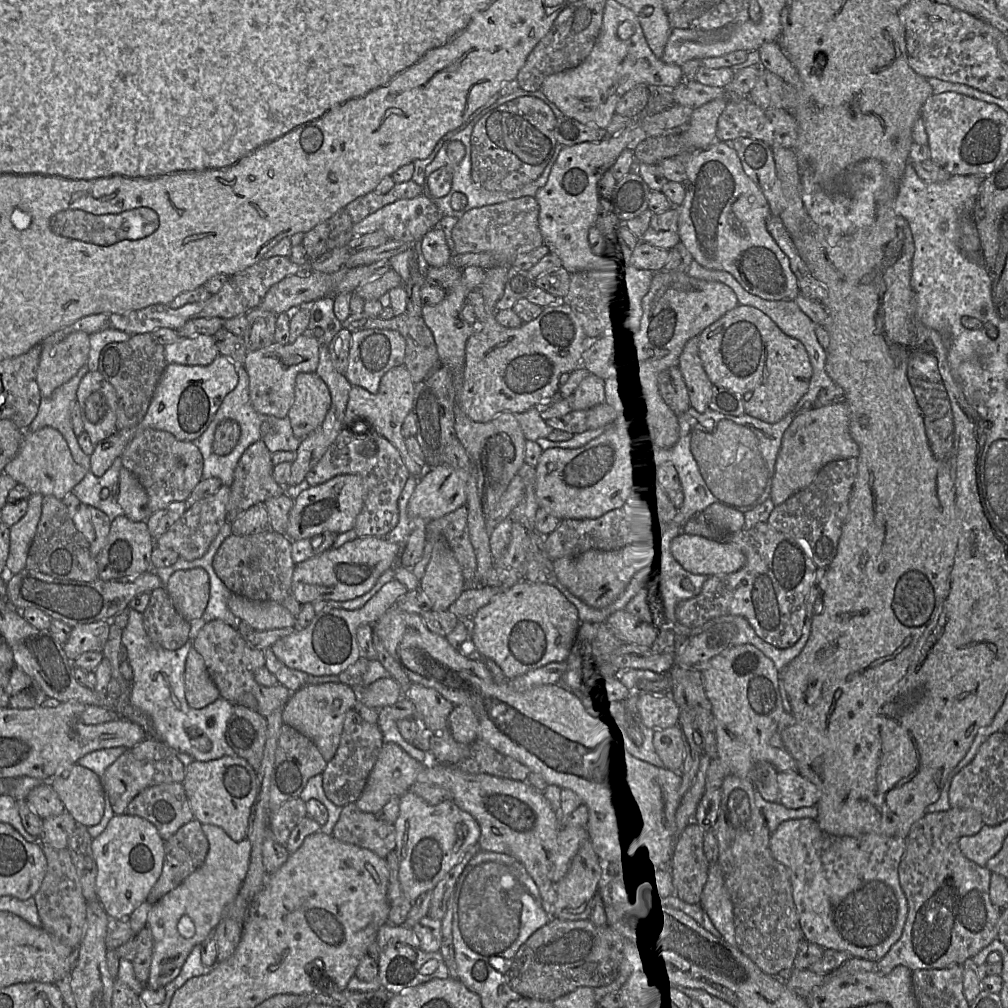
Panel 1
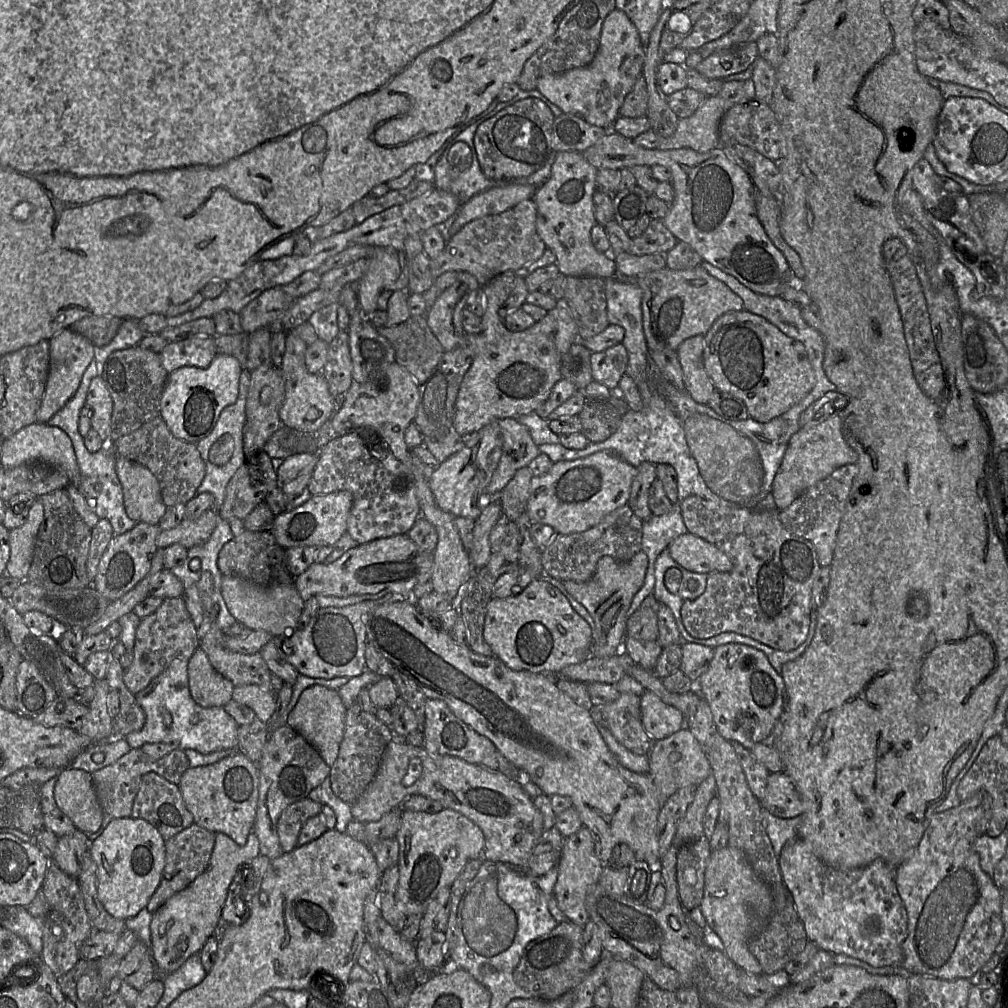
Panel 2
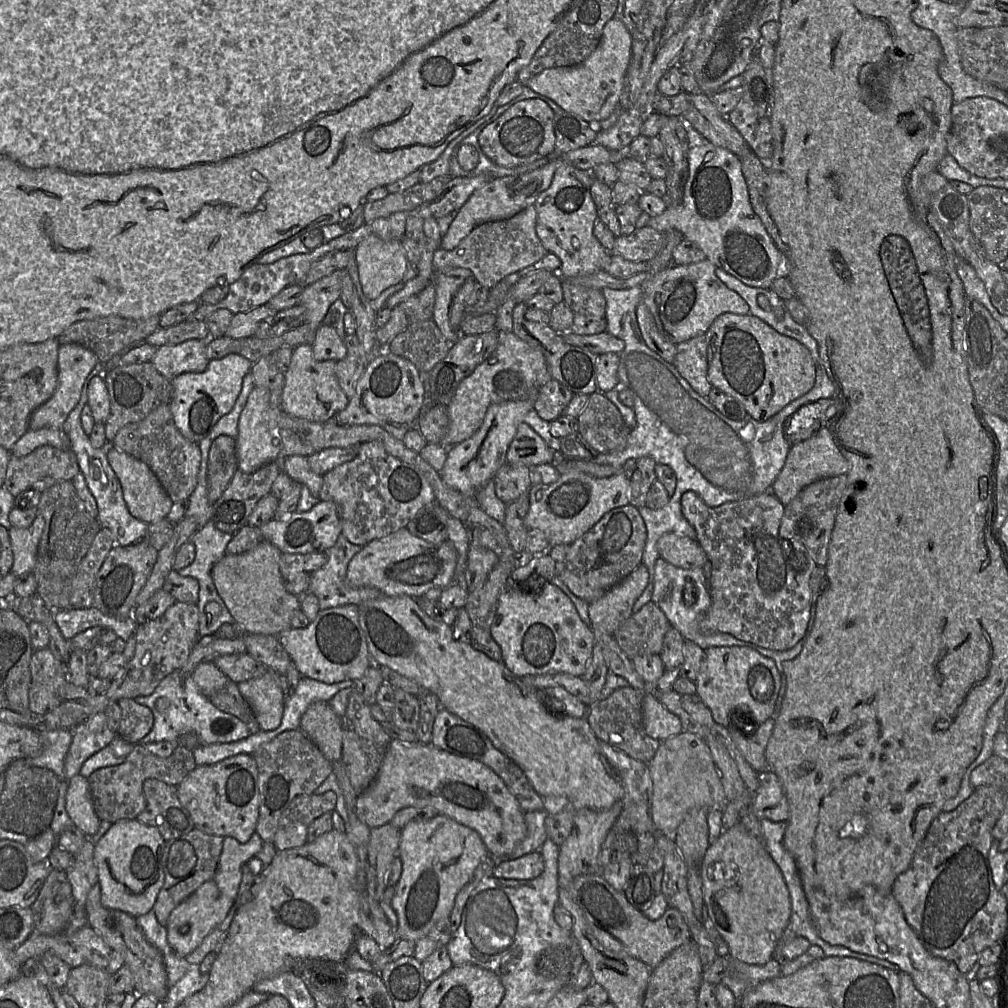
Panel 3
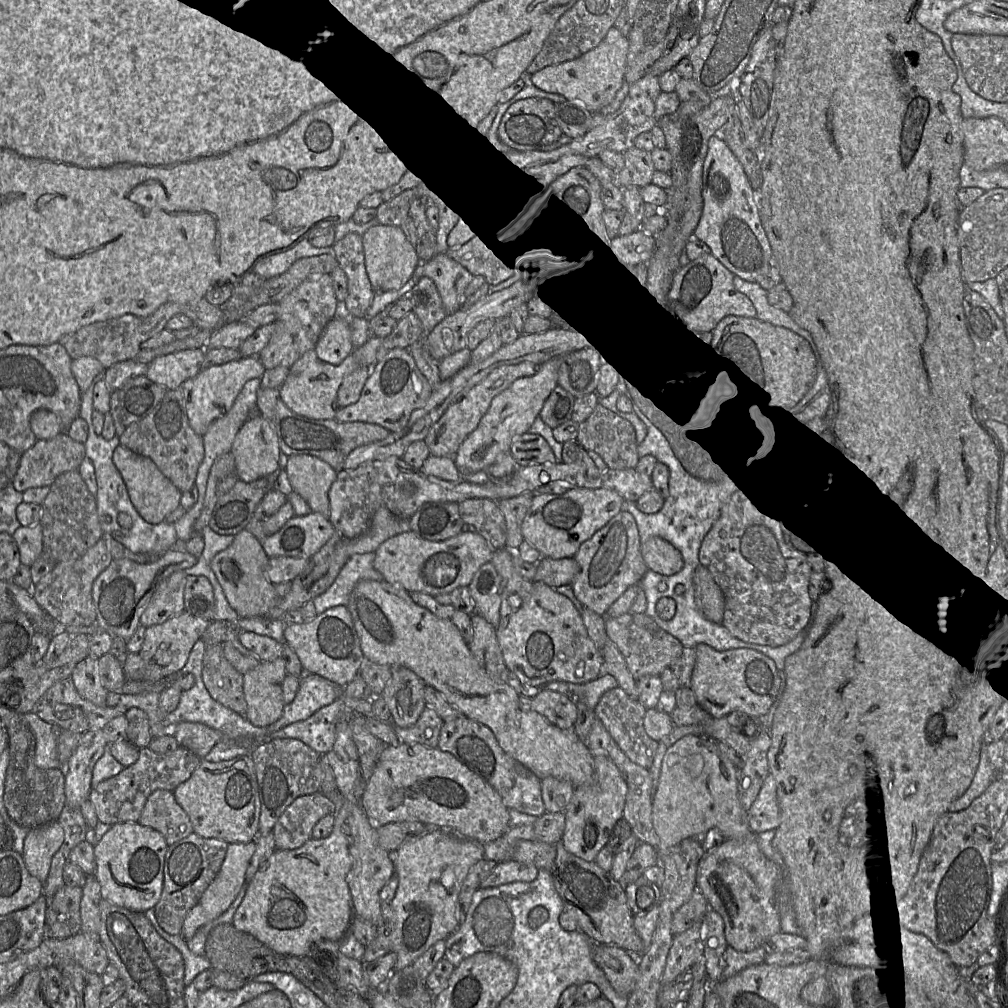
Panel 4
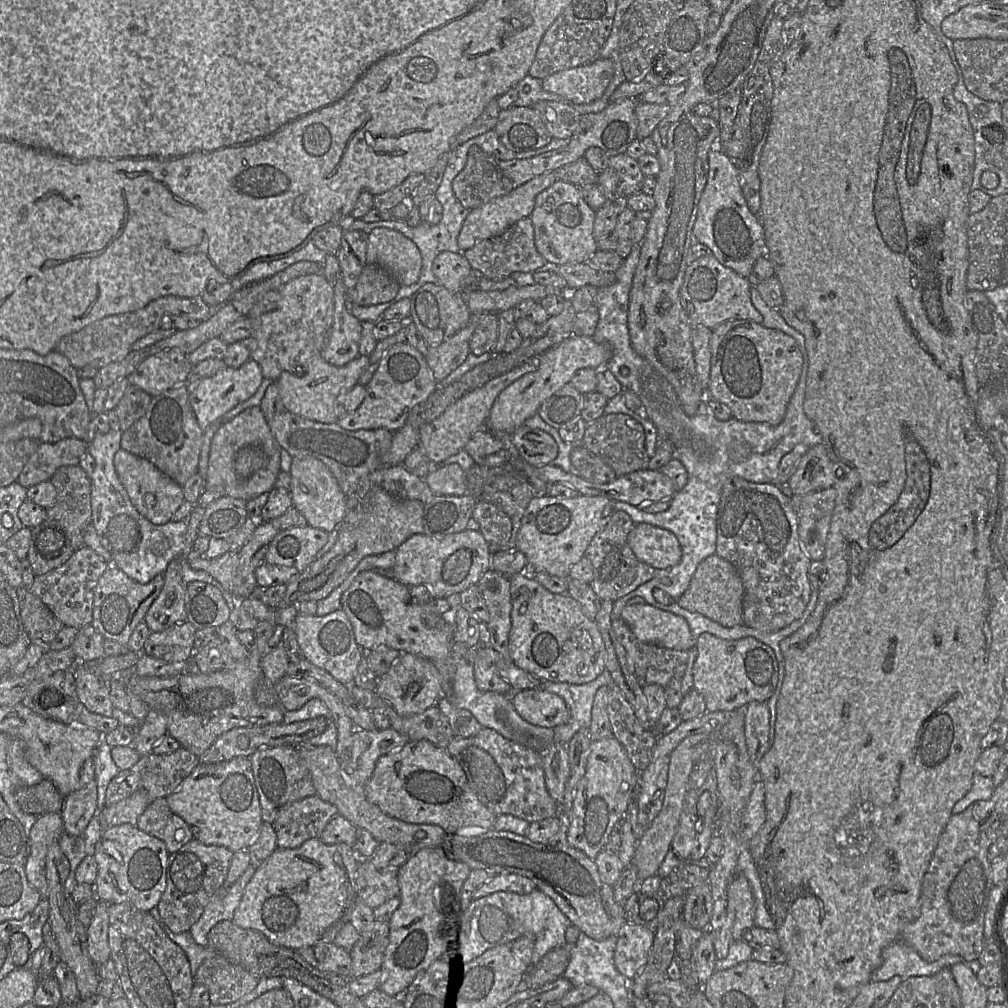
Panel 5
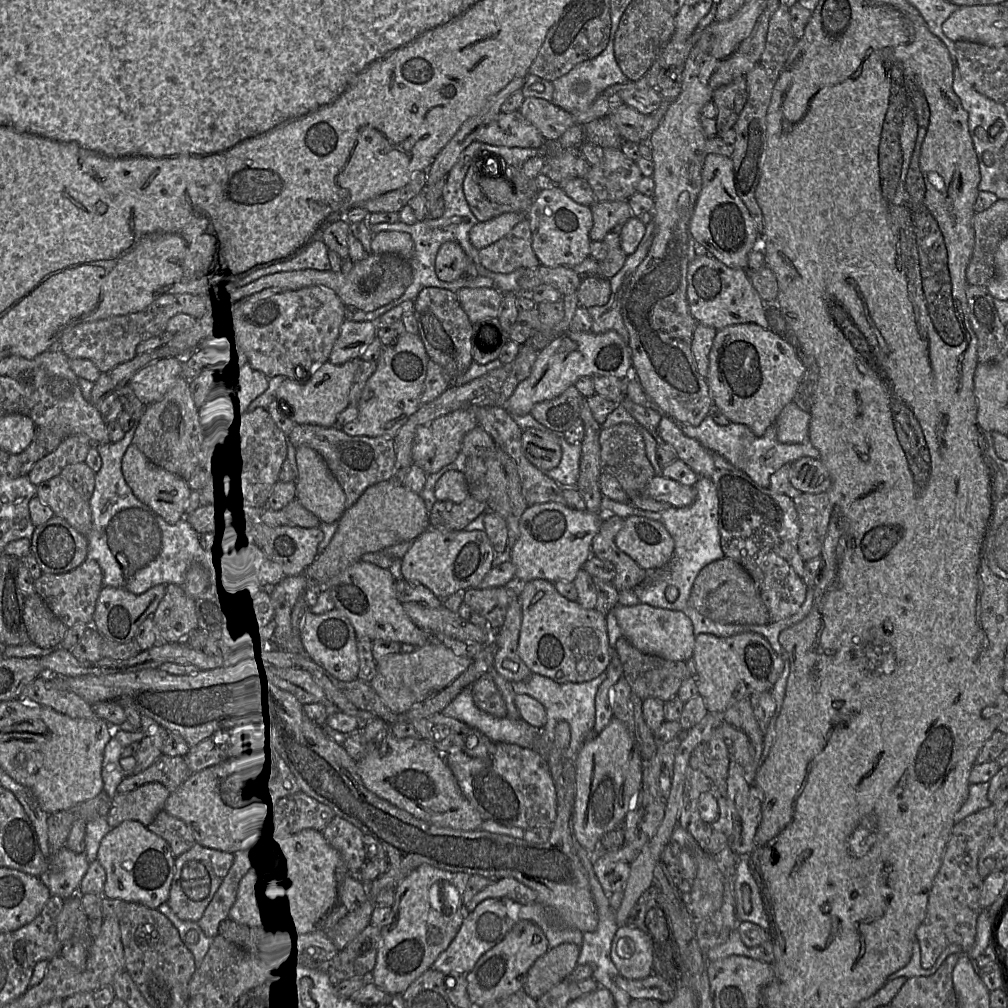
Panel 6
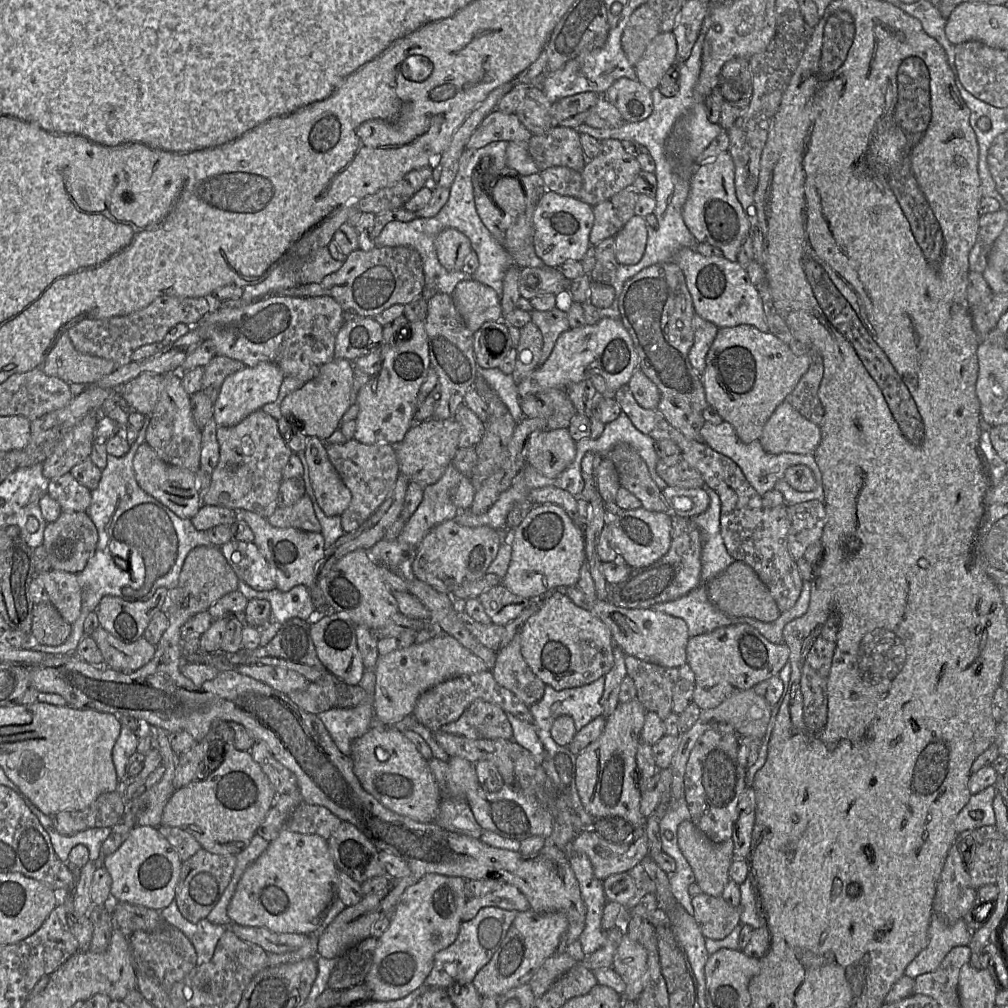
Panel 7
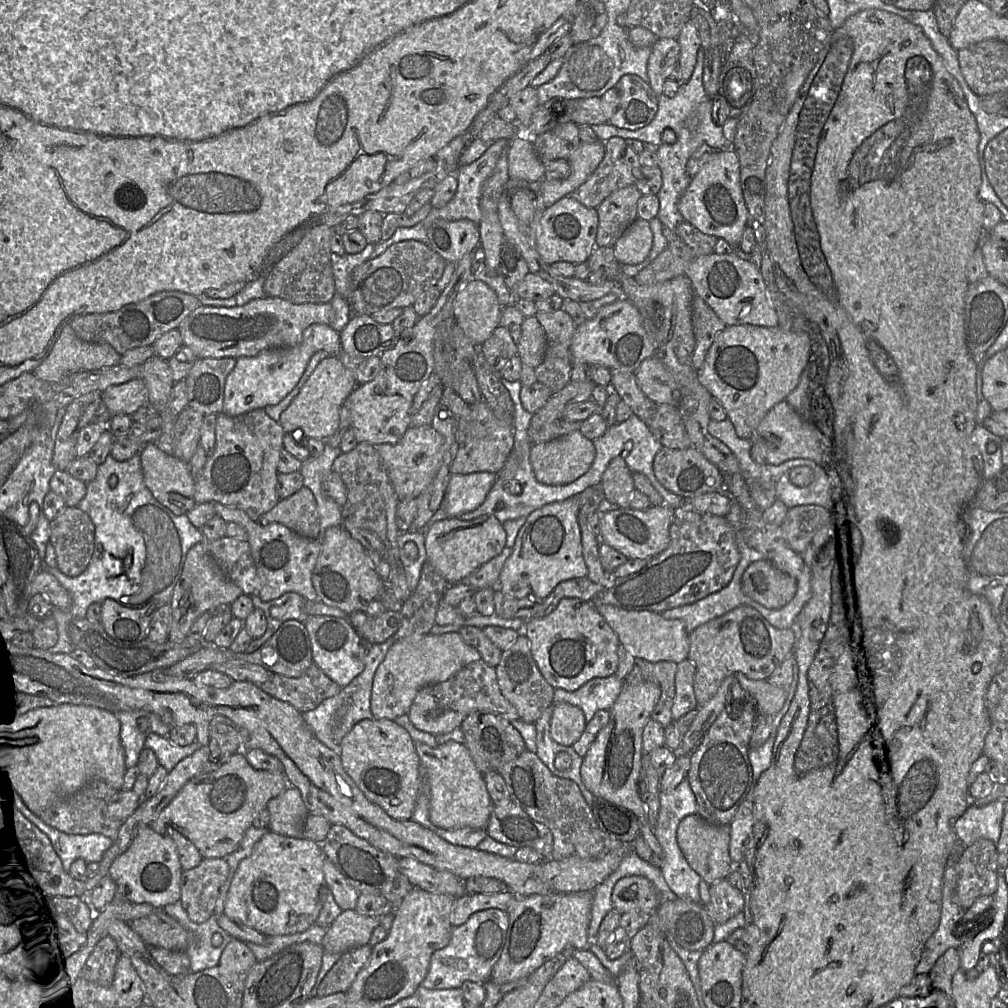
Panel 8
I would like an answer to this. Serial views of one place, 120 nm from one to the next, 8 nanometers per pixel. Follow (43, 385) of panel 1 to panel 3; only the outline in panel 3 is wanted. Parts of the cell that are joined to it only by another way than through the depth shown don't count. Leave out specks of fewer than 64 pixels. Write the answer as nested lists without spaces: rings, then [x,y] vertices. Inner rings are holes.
[[[69,343],[60,344],[58,349],[58,383],[53,395],[39,406],[29,419],[29,429],[41,428],[62,429],[69,413],[74,409],[81,397],[81,391],[88,375],[98,364],[96,354],[87,347]]]

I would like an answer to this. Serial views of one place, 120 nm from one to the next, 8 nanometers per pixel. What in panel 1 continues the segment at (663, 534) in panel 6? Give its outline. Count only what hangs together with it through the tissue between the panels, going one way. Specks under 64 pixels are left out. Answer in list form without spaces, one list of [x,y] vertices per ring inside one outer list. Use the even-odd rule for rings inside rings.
[[[681,532],[673,544],[673,556],[688,572],[722,575],[739,570],[746,561],[732,543]]]

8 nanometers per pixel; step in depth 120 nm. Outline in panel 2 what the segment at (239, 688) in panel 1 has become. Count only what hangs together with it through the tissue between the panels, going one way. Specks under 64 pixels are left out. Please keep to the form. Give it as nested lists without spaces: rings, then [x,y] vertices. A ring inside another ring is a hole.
[[[212,629],[199,640],[212,667],[235,686],[254,684],[275,693],[271,686],[272,673],[258,653],[240,654],[223,646],[223,630]]]

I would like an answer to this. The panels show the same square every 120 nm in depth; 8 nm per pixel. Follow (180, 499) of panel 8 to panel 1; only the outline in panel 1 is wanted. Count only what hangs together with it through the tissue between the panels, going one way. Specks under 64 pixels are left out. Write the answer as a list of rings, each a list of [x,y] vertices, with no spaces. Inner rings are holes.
[[[124,466],[119,472],[117,501],[124,511],[124,516],[132,521],[146,521],[151,514],[145,489],[137,477]]]

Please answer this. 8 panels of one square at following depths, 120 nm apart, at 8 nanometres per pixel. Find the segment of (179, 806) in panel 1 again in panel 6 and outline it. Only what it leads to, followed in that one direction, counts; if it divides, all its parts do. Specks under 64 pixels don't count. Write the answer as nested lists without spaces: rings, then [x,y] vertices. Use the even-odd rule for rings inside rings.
[[[164,809],[156,815],[147,828],[167,841],[175,857],[185,853],[196,843],[185,822],[170,815]]]

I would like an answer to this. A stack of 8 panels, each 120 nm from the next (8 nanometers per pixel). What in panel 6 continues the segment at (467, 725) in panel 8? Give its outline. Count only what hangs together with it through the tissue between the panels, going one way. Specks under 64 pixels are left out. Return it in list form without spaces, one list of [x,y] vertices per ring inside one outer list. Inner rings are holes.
[[[490,673],[481,675],[470,688],[474,703],[480,710],[498,718],[506,717],[504,699]]]

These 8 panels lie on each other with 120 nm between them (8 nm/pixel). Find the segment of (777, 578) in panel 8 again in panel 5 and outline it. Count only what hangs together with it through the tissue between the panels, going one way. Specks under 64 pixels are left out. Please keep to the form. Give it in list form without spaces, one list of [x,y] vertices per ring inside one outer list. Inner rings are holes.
[[[714,554],[702,560],[694,573],[689,587],[679,599],[679,605],[700,613],[722,626],[743,625],[742,601],[744,587],[736,568],[727,560]]]

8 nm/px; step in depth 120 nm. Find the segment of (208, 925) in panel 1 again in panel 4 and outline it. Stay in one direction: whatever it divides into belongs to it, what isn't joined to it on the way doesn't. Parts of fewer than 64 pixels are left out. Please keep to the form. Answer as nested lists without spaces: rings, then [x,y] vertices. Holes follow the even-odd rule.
[[[254,840],[248,843],[228,844],[226,855],[218,874],[203,892],[199,902],[185,917],[180,934],[185,941],[191,939],[200,927],[218,918],[230,907],[245,883],[245,873],[255,849],[256,843]]]

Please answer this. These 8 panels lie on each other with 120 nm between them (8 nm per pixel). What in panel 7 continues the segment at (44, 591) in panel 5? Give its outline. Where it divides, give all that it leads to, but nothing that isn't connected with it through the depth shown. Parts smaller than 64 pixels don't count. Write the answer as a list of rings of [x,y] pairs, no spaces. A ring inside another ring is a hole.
[[[50,569],[38,573],[37,578],[62,618],[73,624],[79,617],[82,607],[82,590],[77,573]]]

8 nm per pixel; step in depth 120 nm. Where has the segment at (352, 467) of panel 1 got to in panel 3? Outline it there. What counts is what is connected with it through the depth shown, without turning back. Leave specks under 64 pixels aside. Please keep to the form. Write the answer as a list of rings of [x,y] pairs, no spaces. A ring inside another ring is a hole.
[[[369,441],[357,447],[356,457],[323,475],[319,500],[332,501],[337,505],[342,535],[351,543],[365,546],[372,540],[386,537],[406,528],[414,516],[425,506],[436,502],[432,486],[425,475],[415,466],[390,455],[379,441]]]

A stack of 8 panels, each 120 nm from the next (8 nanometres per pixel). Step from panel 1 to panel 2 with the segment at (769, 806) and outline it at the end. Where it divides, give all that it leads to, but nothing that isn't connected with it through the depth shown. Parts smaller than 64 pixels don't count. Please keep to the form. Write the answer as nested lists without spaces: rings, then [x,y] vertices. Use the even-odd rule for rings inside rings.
[[[766,809],[761,810],[762,822],[770,839],[774,853],[779,857],[782,848],[788,841],[797,838],[801,816],[794,818],[779,818]]]

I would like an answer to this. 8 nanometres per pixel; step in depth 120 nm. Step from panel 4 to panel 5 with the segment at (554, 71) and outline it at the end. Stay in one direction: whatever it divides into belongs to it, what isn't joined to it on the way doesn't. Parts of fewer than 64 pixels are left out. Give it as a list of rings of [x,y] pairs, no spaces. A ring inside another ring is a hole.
[[[610,59],[559,71],[542,80],[545,91],[558,94],[569,104],[588,104],[600,98],[614,75]]]

